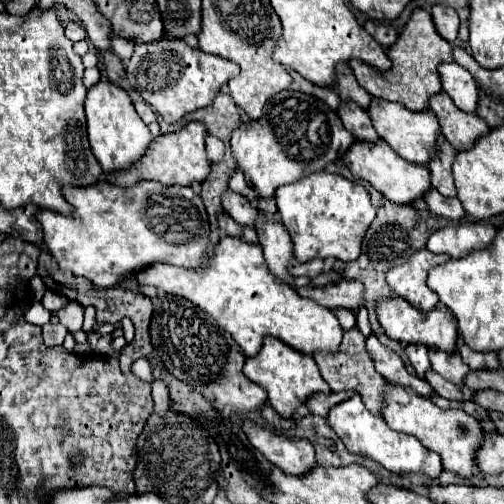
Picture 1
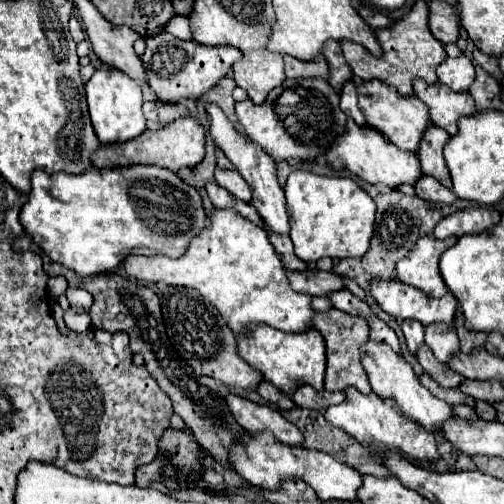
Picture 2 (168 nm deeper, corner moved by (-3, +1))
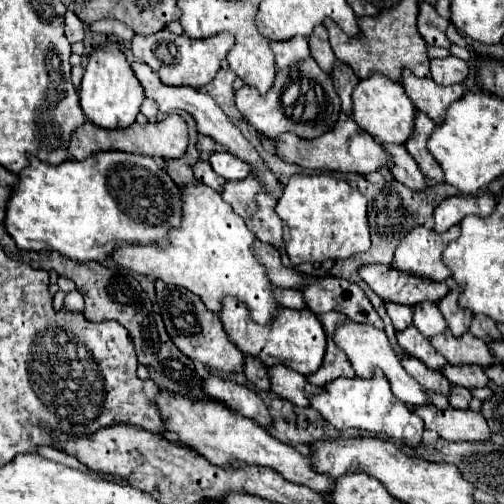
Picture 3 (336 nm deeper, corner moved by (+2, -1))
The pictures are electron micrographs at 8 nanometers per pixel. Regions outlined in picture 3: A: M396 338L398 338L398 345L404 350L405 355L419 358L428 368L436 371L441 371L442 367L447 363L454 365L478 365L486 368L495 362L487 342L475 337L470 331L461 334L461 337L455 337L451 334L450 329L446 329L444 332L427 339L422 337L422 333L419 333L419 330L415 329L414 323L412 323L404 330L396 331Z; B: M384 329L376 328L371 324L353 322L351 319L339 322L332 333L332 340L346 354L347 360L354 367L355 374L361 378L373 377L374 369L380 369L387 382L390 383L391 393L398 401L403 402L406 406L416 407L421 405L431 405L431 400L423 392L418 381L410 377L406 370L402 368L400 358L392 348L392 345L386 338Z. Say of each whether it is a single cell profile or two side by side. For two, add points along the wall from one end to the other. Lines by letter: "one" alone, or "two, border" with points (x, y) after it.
A: two, border (429, 339), (428, 341), (442, 355), (446, 363)
B: one

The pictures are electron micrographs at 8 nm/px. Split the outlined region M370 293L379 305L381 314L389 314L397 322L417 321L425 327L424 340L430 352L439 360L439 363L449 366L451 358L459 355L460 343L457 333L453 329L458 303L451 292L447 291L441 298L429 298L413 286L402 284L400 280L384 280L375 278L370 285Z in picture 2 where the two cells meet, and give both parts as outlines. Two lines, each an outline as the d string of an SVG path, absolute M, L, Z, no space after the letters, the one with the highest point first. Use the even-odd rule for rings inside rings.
M375 278L371 282L370 293L375 299L376 304L380 307L379 312L381 312L381 314L389 314L389 316L395 318L397 322L417 321L421 323L423 327L440 323L453 327L453 321L455 321L456 311L458 310L458 303L449 291L447 291L445 296L441 296L441 298L429 298L420 290L413 288L413 286L402 284L400 280Z
M431 324L425 327L424 340L430 352L439 360L439 363L449 366L451 358L459 355L460 343L457 333L448 324Z

